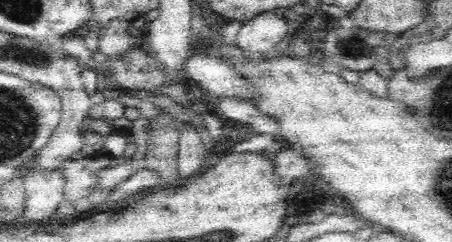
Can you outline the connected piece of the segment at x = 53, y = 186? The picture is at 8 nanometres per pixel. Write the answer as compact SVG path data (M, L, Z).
M62 165L59 169L51 169L51 171L40 171L36 167L27 169L23 175L21 175L24 185L24 208L21 217L17 223L19 226L24 224L39 224L48 223L55 217L55 211L62 203L62 191L64 188L65 178L62 172Z

